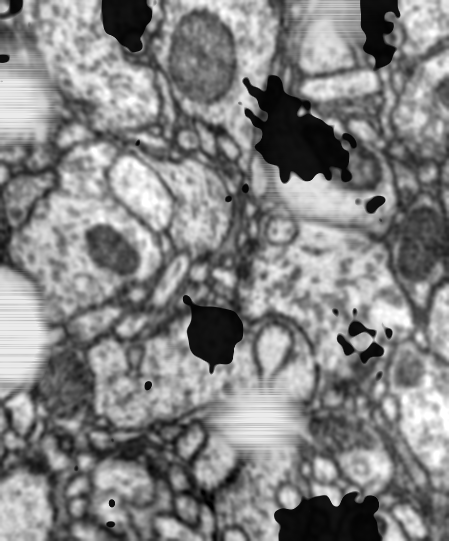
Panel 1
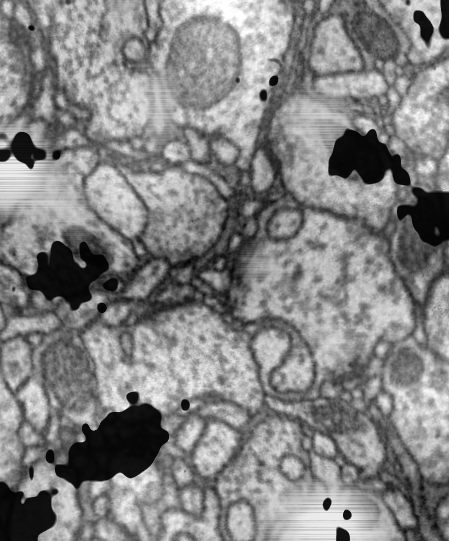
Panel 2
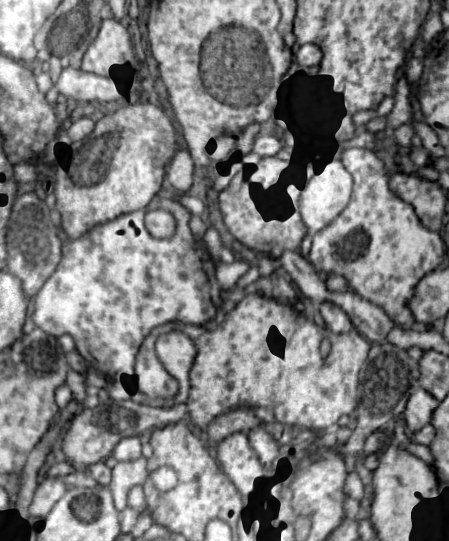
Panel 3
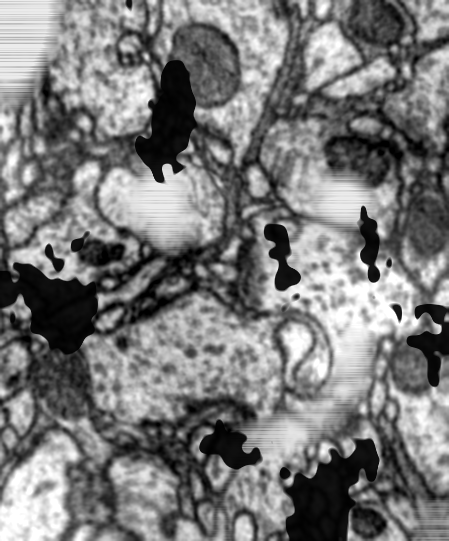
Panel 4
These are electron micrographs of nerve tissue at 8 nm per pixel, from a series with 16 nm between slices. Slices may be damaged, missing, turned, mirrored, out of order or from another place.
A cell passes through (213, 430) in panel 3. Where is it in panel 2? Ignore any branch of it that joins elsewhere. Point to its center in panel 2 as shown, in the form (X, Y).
(231, 414)

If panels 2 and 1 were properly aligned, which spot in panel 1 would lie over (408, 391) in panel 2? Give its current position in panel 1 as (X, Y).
(411, 395)

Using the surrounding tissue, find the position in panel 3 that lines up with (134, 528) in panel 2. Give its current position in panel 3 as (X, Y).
(318, 536)

